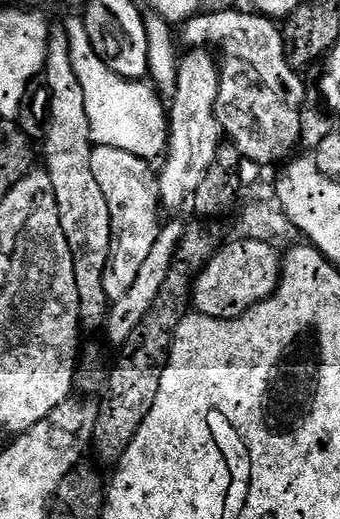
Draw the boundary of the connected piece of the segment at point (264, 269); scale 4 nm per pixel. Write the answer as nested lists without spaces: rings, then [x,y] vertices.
[[[234,241],[224,244],[210,263],[200,269],[193,282],[194,312],[231,321],[259,305],[279,286],[281,253],[265,242]]]

